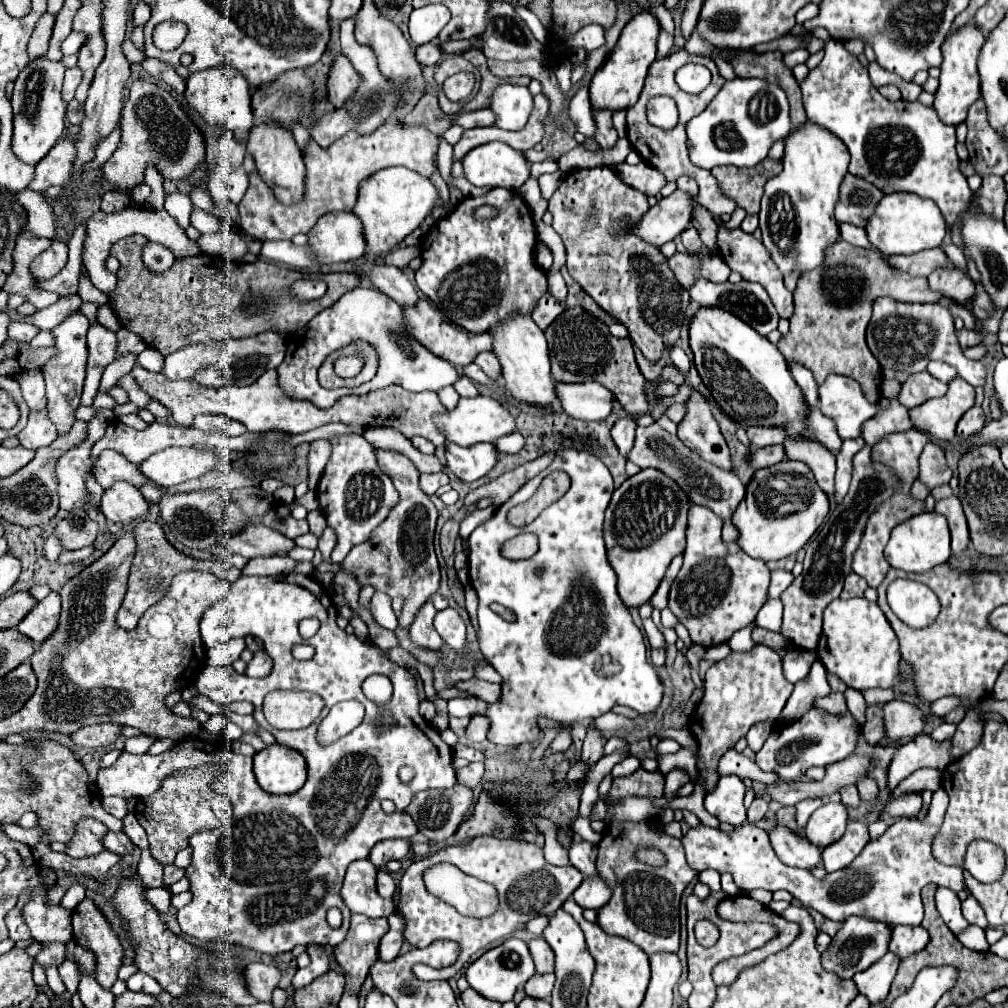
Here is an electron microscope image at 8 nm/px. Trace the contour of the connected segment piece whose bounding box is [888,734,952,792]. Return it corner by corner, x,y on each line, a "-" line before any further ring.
920,734
896,750
888,766
888,790
892,792
904,778
908,778
912,772
924,766
942,770
950,762
950,740
938,744
928,734

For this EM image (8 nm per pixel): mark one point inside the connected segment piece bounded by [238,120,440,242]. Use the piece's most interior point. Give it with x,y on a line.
335,173

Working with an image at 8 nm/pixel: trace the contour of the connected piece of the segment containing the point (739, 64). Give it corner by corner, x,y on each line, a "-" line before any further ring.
738,52
730,62
732,62
732,66
734,66
734,70
736,70
736,74
738,74
738,76
742,76
742,78
760,78
760,80
768,80
768,82
778,84
778,86
786,92
788,102
790,102
790,120
792,120
792,130
790,130
790,134
792,134
794,130
798,130
800,126
804,126
804,124
806,124
806,120
808,120
808,118
806,118
804,106
802,106
800,86
798,86
796,78
794,78
792,70
790,70
788,66
784,68
784,60
782,60
782,54
780,54
780,52
768,52
768,54

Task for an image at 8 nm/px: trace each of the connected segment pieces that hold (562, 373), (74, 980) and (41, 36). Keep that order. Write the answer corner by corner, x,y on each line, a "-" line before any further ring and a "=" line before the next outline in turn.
580,306
566,308
548,328
546,340
552,360
552,376
556,382
598,382
608,388
626,412
650,414
656,400
650,400
646,390
646,378
642,376
630,340
618,340
608,332
608,326
590,316
=
66,960
66,962
60,964
60,978
62,978
62,982
66,984
68,992
74,994
74,992
78,990
78,984
80,984
80,970
78,970
78,966
76,966
74,962
=
44,14
34,32
32,32
32,38
28,42
28,56
30,60
36,60
36,56
44,56
46,50
48,50
48,40
50,40
50,34
52,34
52,26
54,26
54,14

